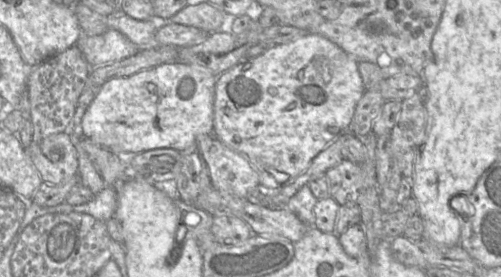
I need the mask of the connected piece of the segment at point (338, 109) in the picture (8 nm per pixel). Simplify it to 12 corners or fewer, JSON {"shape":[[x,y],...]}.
{"shape":[[309,32],[217,77],[213,133],[261,186],[349,131],[358,62]]}

